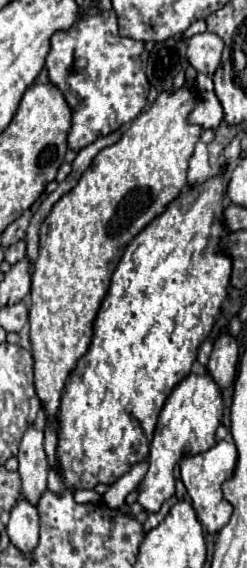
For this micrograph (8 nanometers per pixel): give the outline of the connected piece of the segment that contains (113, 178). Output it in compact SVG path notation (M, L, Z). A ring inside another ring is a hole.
M182 86L176 92L166 90L158 94L154 104L144 110L122 134L118 142L102 148L92 166L80 176L78 184L64 194L44 220L40 228L40 256L34 262L32 274L32 306L30 306L30 342L34 358L34 384L40 402L46 408L48 418L56 418L60 396L64 384L74 370L76 362L86 354L94 318L100 310L100 304L108 292L112 272L122 258L124 248L156 218L164 208L174 202L180 190L186 186L188 160L194 152L196 142L200 140L202 126L188 122L188 114L196 106L196 94L192 88Z

